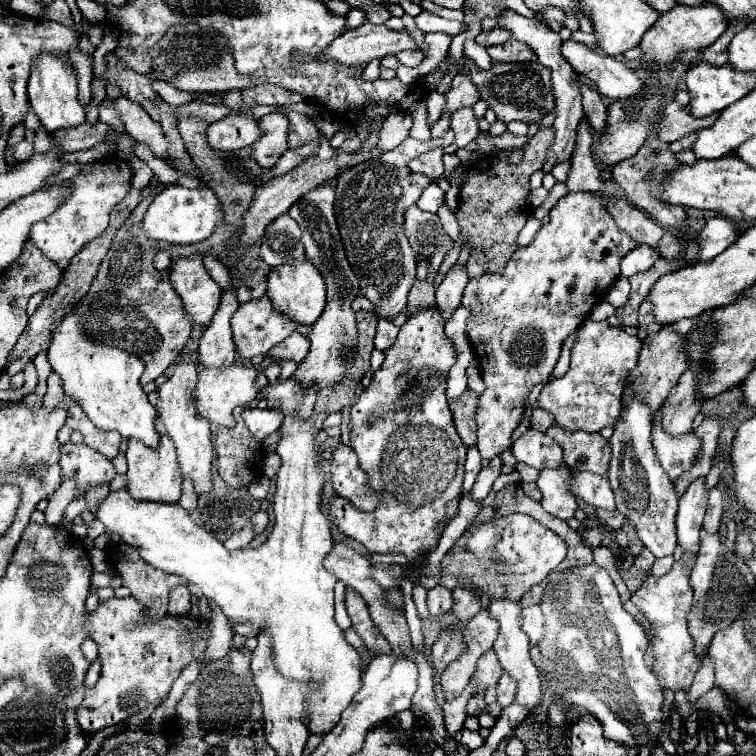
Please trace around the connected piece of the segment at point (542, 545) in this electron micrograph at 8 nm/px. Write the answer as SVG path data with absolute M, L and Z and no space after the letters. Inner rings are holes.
M515 513L471 527L453 545L441 567L455 577L467 577L489 597L511 595L511 599L521 599L521 595L541 583L565 559L565 555L567 547L559 535L523 513ZM495 563L505 563L509 569L499 571Z

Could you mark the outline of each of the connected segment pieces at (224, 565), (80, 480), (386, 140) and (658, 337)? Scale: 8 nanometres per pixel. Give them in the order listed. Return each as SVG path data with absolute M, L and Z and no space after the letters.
M289 377L289 379L277 379L273 383L267 381L267 385L263 385L261 391L265 395L265 401L277 403L273 405L273 409L283 413L283 423L279 427L281 439L277 443L277 455L281 457L281 467L277 471L277 489L273 499L275 527L263 545L259 545L257 549L245 547L239 551L227 551L221 541L217 541L211 533L195 525L189 513L179 503L135 501L127 493L127 489L111 491L99 503L97 519L107 527L107 531L117 533L123 543L135 547L139 555L155 569L181 575L189 583L195 583L205 597L213 599L223 609L223 613L229 619L235 619L237 623L251 621L255 623L255 629L265 629L269 635L273 635L273 661L279 673L299 681L313 679L321 683L319 691L315 695L309 695L307 699L309 709L303 715L303 721L311 733L325 735L325 731L335 727L339 715L351 703L353 695L361 687L361 657L343 639L343 631L337 627L333 619L333 587L337 577L323 567L323 559L333 549L331 521L321 511L321 497L327 479L319 467L319 449L317 449L319 445L315 443L315 429L313 429L315 425L311 419L303 419L295 413L295 409L305 399L305 387L297 383L293 377Z
M63 445L59 465L65 477L73 477L77 481L77 495L85 495L89 485L109 483L115 477L113 463L87 445Z
M391 113L385 121L383 121L383 129L381 129L381 135L379 135L379 147L383 147L383 151L389 151L389 149L395 149L407 135L409 135L409 129L413 125L413 119L409 113Z
M663 325L659 333L651 333L643 341L639 363L631 371L631 375L627 377L627 381L631 381L637 375L645 375L645 387L647 387L647 391L641 395L641 399L653 411L657 411L665 403L669 391L677 385L677 381L683 375L683 371L689 369L689 359L687 359L687 353L685 353L685 345L687 345L687 339L683 335L679 335L671 325Z

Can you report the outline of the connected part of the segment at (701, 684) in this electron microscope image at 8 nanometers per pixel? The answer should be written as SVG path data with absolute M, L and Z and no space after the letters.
M705 653L705 657L701 657L701 667L697 671L697 677L693 681L691 691L687 693L689 701L695 703L703 693L707 693L713 687L713 659L709 657L709 653Z

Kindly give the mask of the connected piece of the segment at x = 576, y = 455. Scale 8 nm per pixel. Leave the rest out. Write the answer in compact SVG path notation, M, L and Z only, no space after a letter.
M549 427L547 435L551 435L563 447L565 465L569 465L571 469L607 475L611 447L609 441L599 433L565 433L559 427Z

